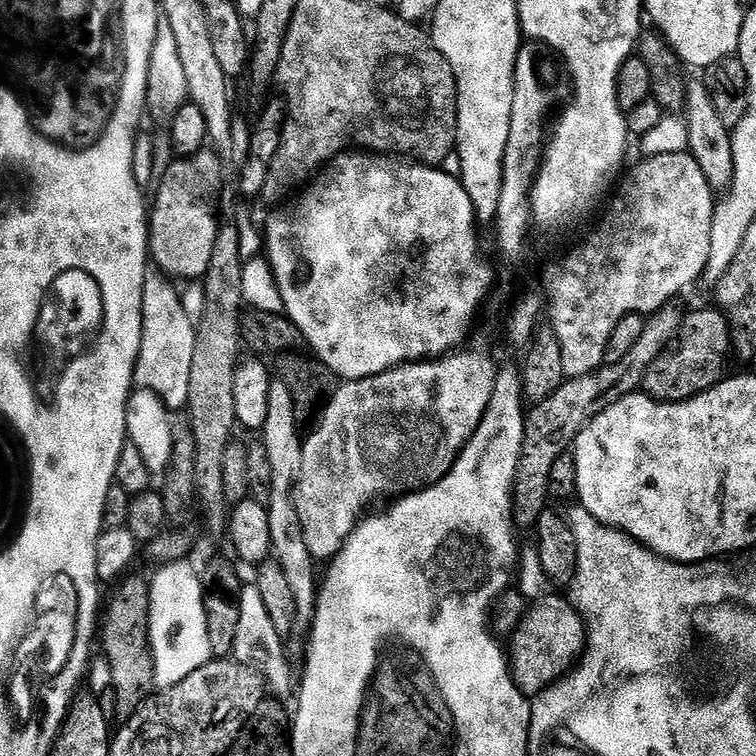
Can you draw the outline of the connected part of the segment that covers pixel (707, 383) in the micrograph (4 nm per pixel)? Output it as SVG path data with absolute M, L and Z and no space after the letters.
M700 308L697 312L688 312L676 337L665 348L656 362L649 368L644 378L643 391L661 404L681 404L683 400L694 398L725 379L724 367L728 364L728 352L733 351L733 326L720 308Z

